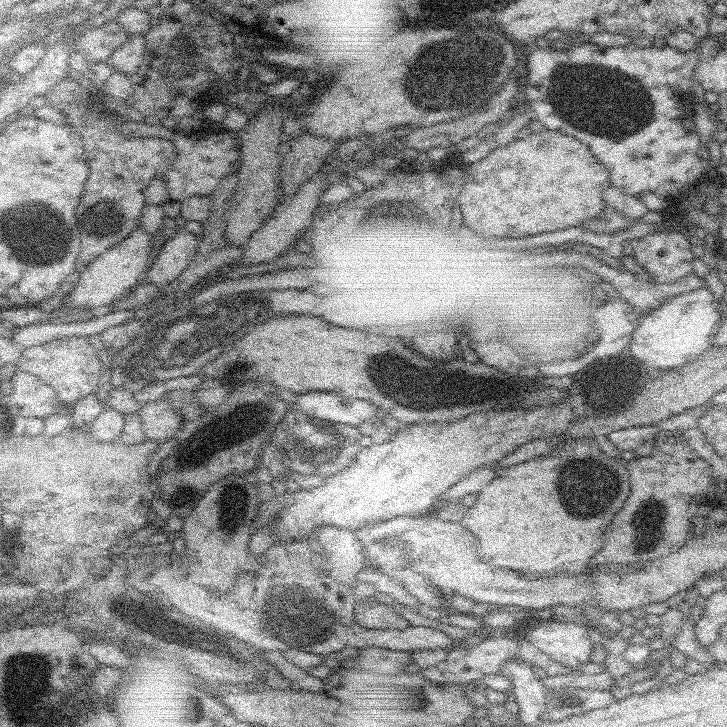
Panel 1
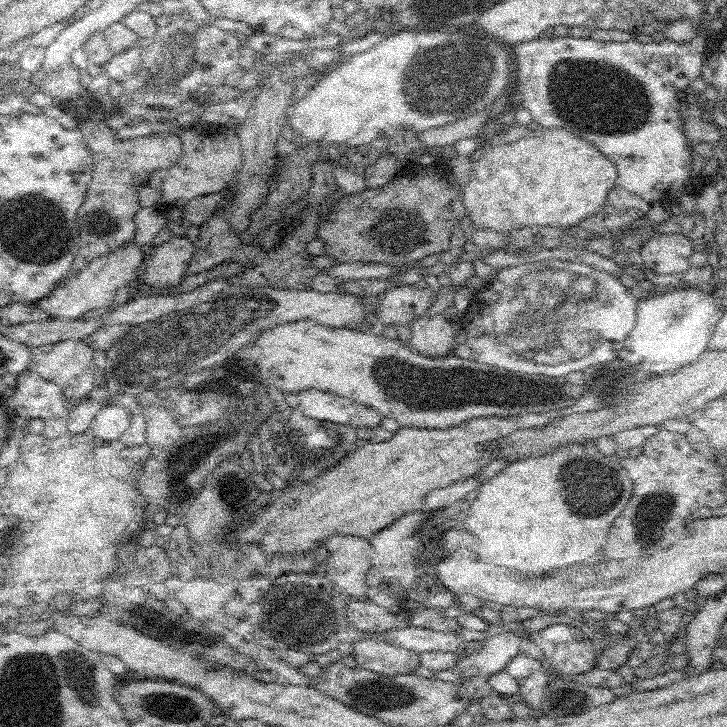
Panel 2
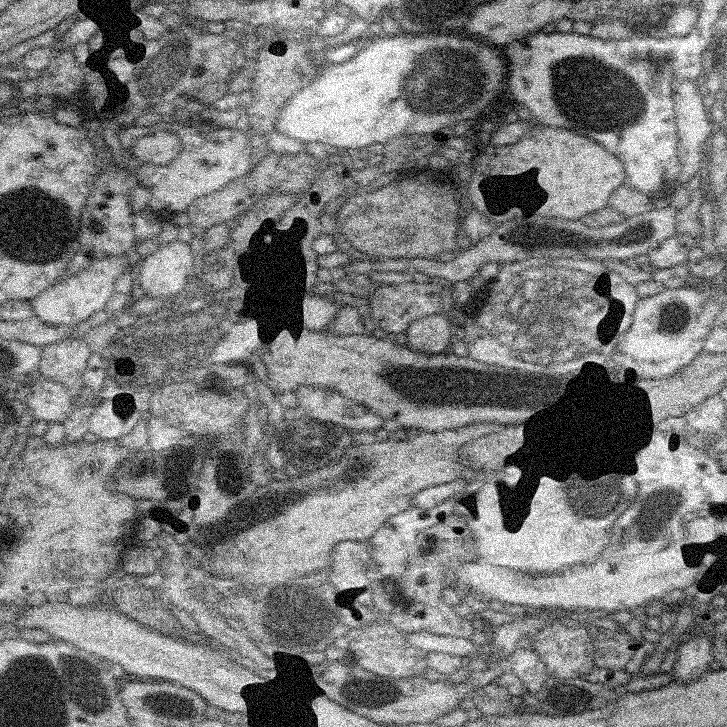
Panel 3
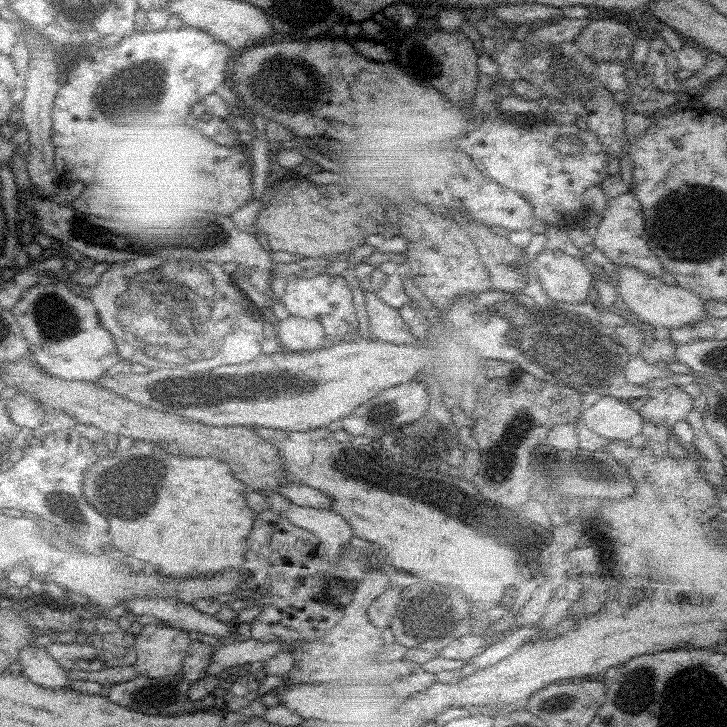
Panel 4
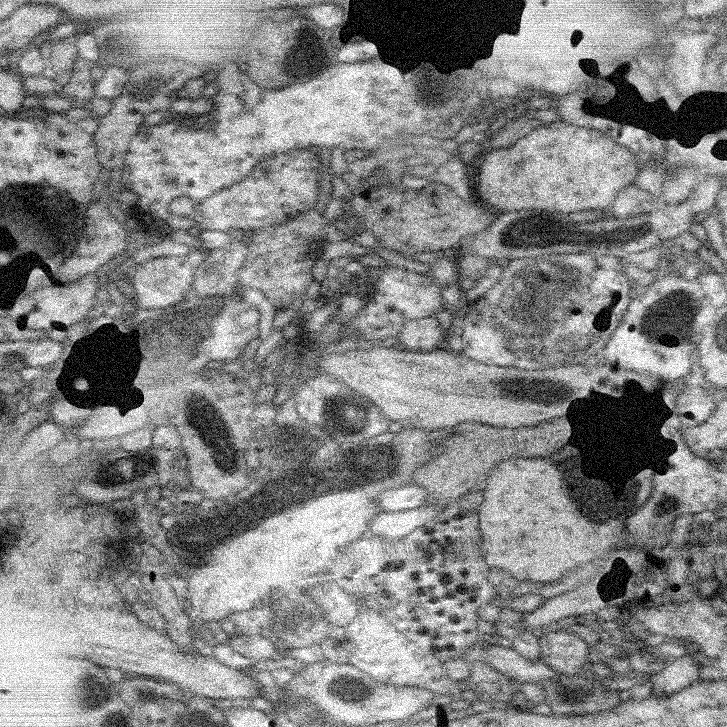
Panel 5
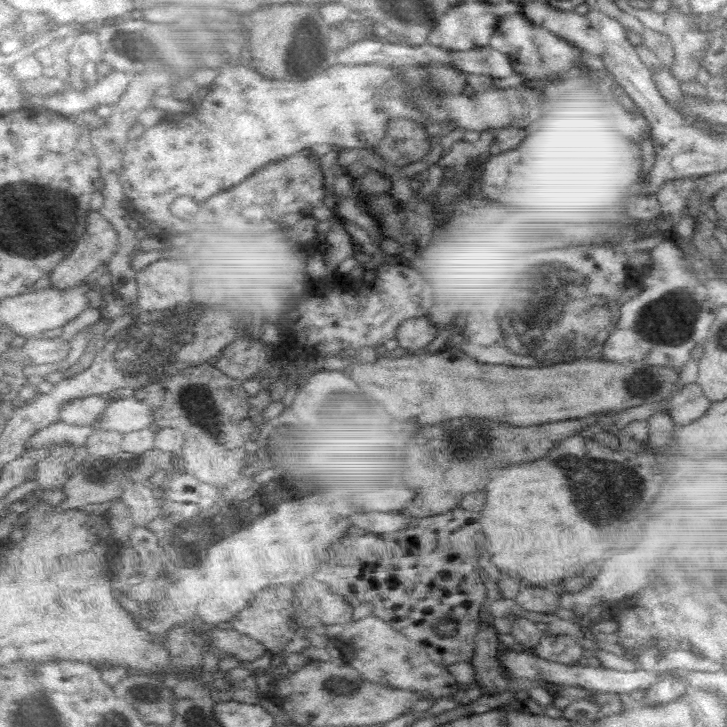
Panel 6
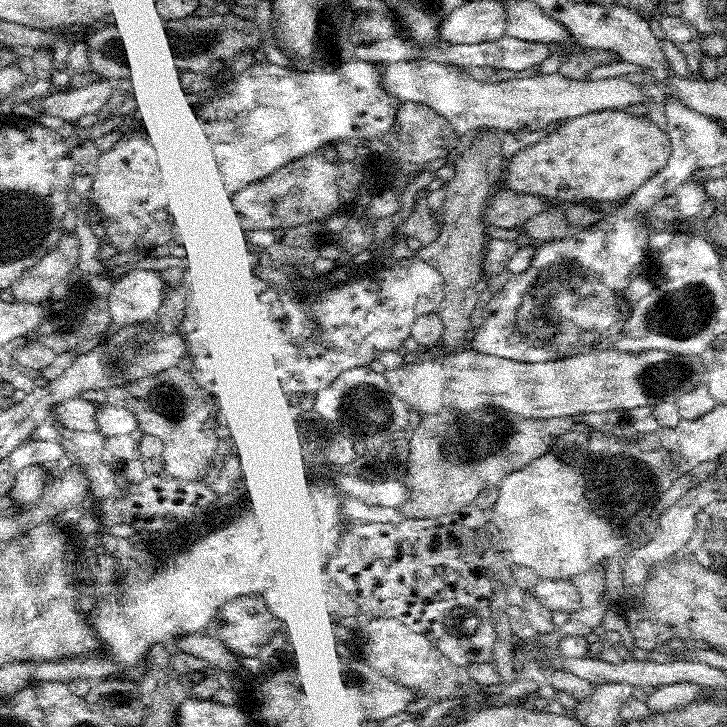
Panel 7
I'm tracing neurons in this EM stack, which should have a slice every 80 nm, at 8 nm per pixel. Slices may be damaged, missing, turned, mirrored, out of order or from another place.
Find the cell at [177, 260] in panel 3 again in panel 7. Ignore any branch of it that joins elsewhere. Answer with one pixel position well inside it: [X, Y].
[134, 298]

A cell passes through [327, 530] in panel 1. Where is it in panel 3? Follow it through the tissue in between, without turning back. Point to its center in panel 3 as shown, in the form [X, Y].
[350, 559]

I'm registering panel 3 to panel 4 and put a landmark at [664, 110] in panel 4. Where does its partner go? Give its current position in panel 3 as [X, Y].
[62, 110]

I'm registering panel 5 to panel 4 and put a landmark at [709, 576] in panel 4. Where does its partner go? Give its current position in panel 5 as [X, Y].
[17, 576]

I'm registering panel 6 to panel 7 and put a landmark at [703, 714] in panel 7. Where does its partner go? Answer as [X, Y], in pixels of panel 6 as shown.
[687, 718]

